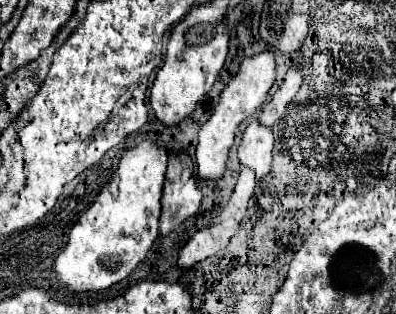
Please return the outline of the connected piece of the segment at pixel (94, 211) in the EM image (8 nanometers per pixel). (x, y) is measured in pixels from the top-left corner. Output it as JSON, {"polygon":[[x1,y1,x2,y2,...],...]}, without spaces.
{"polygon":[[145,141,131,149,127,149,121,159,115,175,109,183,103,185,95,201,87,211,81,213,77,223,69,233,69,243,63,253,55,259,53,271,57,273,61,285,73,289,75,293,81,291,101,291,119,281,123,281,127,271,137,267,137,255,147,255,155,237,159,235,159,215,161,215,161,193,167,169,167,149,161,141]]}

